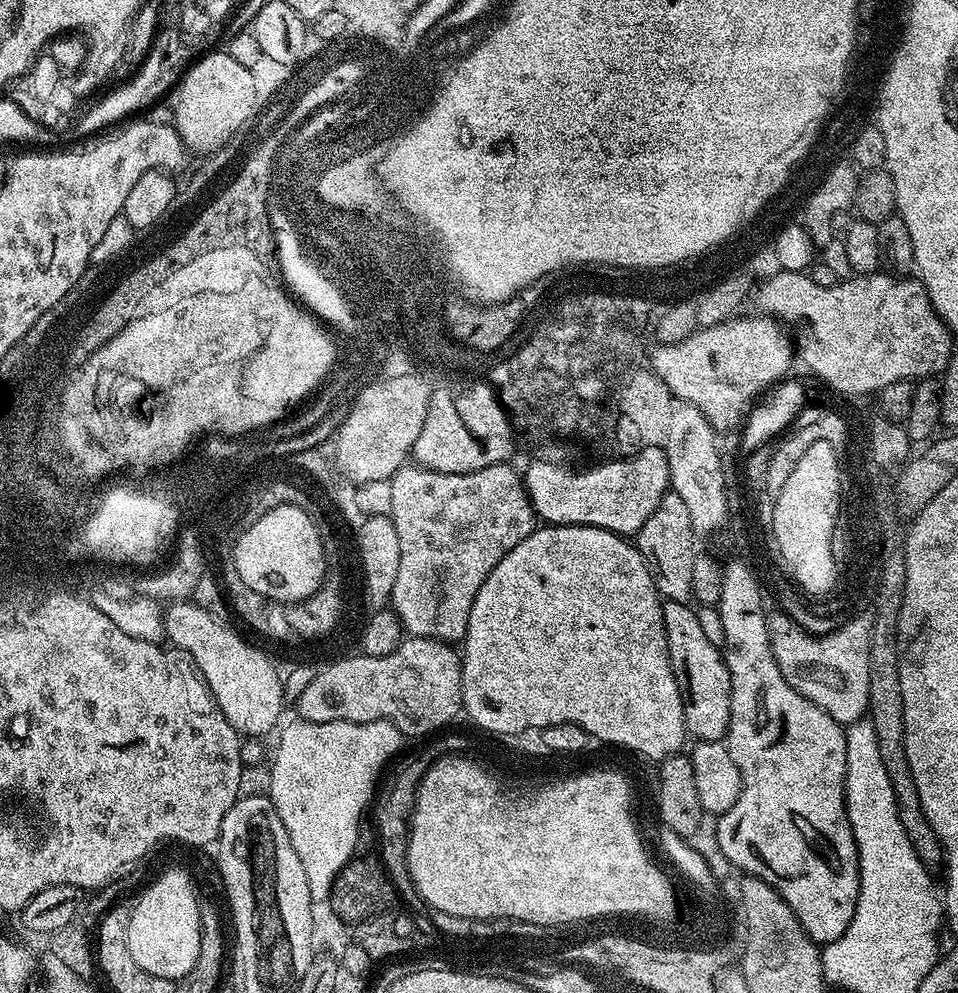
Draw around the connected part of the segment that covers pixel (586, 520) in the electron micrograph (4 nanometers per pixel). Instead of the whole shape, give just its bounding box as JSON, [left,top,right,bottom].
[523,446,672,538]

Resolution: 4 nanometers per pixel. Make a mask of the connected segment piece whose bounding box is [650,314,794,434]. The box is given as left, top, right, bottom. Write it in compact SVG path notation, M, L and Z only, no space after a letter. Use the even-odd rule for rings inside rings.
M763 314L744 315L692 333L696 344L700 342L700 346L716 346L716 350L705 350L698 356L684 352L682 356L682 348L678 345L657 343L650 352L651 369L662 382L666 382L666 386L670 386L672 395L702 410L710 426L720 434L731 428L739 429L753 401L765 390L783 381L789 375L787 372L792 360L794 364L793 341L779 320Z

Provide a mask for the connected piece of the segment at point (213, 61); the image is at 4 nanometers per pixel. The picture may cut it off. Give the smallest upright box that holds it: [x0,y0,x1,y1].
[171,51,258,154]

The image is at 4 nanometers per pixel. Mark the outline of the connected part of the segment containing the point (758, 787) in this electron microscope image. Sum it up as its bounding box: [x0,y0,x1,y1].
[718,561,860,946]

